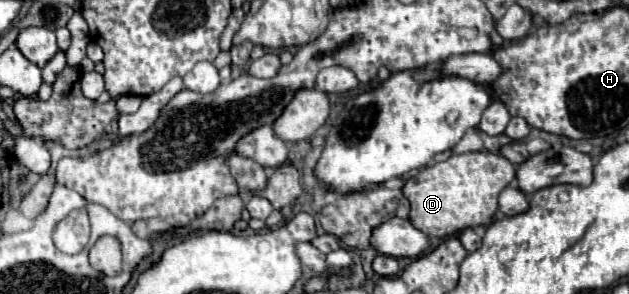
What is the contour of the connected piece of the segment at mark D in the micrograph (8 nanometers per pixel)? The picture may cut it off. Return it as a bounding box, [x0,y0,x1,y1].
[403,152,517,238]

